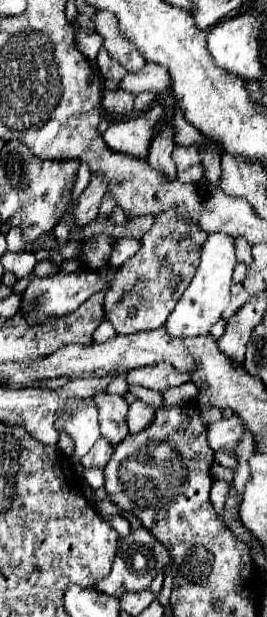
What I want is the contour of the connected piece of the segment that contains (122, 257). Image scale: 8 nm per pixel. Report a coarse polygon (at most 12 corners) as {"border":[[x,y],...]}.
{"border":[[120,239],[110,255],[110,265],[118,269],[140,251],[138,239]]}

